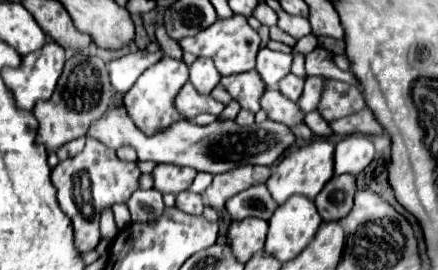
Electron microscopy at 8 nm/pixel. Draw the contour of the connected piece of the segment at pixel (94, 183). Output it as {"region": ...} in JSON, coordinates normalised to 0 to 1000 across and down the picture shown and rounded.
{"region":[[[201,511],[196,548],[174,570],[169,585],[155,585],[137,600],[128,622],[119,622],[119,681],[132,704],[132,756],[146,778],[146,793],[164,815],[169,837],[169,896],[183,933],[210,933],[228,904],[228,793],[242,770],[256,770],[260,756],[288,756],[301,711],[315,704],[315,652],[320,630],[311,622],[311,600],[279,600],[269,593],[265,563],[256,548],[242,548],[233,526]]]}

